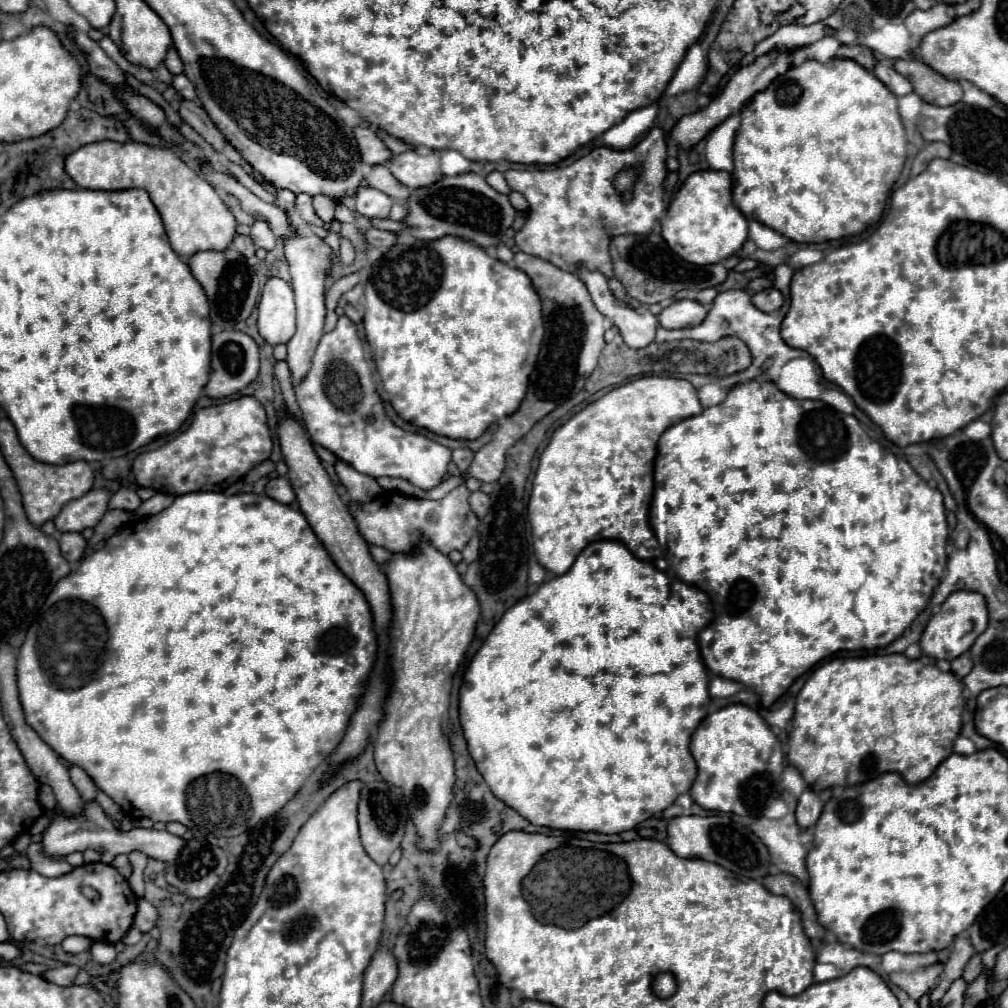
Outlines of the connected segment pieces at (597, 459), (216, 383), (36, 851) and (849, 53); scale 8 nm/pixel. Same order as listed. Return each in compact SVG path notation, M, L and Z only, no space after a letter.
M650 375L608 391L558 427L540 455L528 503L538 563L564 575L582 549L598 539L622 541L644 561L660 557L660 545L648 523L656 443L668 427L700 413L702 405L692 383Z
M222 331L212 337L212 373L210 381L204 389L204 393L212 399L222 399L228 395L238 393L244 389L250 381L256 379L260 369L260 355L258 355L258 345L256 341L240 331Z
M32 843L28 847L28 855L30 855L32 869L36 869L44 877L60 877L60 875L66 875L66 873L72 871L72 867L64 859L46 857L40 849L40 843Z
M842 45L836 53L836 57L840 59L854 59L858 65L862 65L864 69L872 69L874 67L874 57L872 57L872 51L866 49L866 47L860 47L860 45Z

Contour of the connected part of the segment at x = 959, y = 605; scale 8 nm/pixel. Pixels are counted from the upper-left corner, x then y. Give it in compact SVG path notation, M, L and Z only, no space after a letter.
M954 591L940 607L940 611L928 621L922 639L920 639L920 649L922 655L932 657L936 661L942 659L956 659L962 653L966 653L972 643L976 641L976 637L980 633L984 633L988 625L988 609L986 609L986 599L980 593L974 591Z

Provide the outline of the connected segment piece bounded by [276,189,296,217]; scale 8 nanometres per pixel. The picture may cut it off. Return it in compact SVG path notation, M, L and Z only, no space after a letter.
M280 189L276 197L278 197L278 205L280 205L280 207L284 207L284 209L286 209L286 213L292 217L292 215L294 215L294 211L292 211L292 205L294 205L294 199L296 199L296 195L294 195L292 191Z

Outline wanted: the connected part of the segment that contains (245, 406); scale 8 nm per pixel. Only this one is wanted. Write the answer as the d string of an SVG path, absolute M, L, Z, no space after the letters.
M250 395L238 397L234 401L222 403L222 405L212 405L198 409L194 413L194 419L190 427L180 433L176 439L170 443L162 445L160 449L140 453L134 459L134 477L138 487L150 487L160 493L170 493L170 495L184 495L192 491L224 491L228 487L228 481L238 481L242 479L250 469L266 461L272 453L272 437L268 429L268 417L264 407Z

